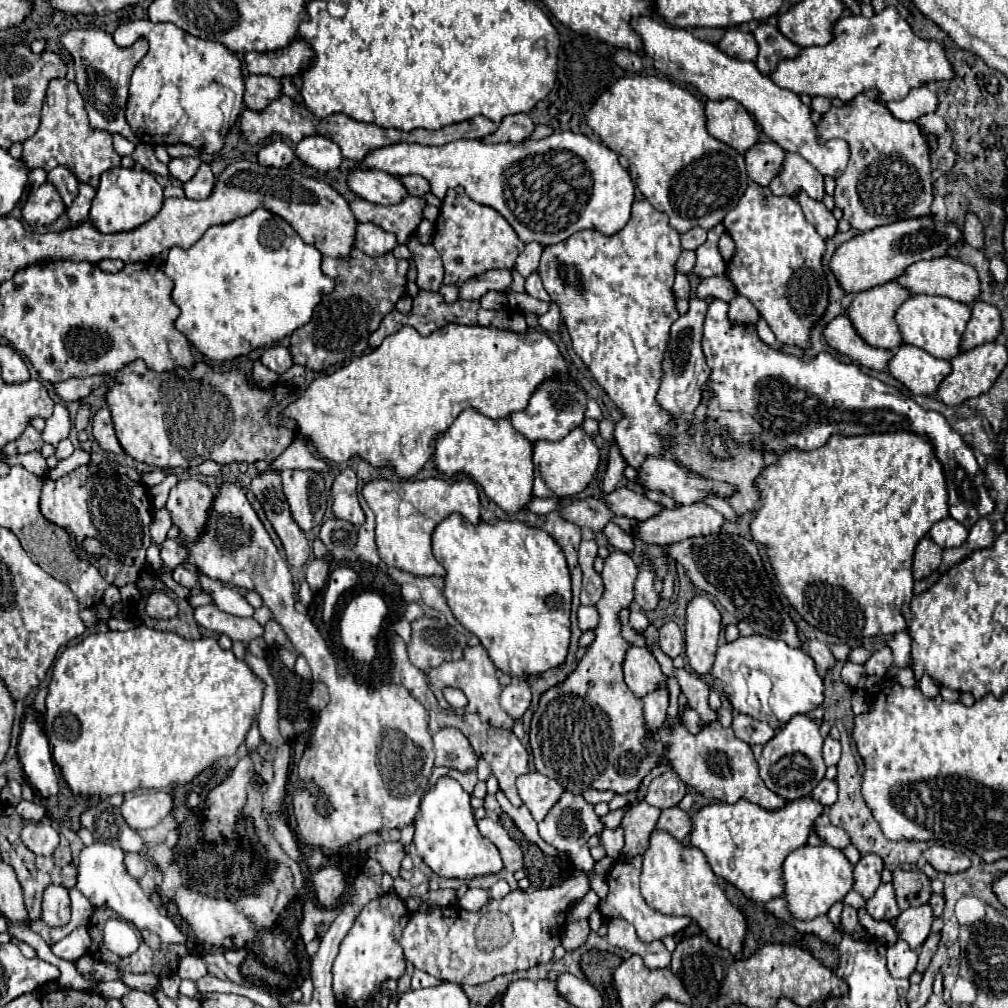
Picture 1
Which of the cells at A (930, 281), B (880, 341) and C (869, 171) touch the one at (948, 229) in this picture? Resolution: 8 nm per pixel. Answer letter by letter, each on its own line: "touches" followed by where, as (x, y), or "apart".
A: touches (920, 260)
B: touches (872, 287)
C: touches (893, 222)

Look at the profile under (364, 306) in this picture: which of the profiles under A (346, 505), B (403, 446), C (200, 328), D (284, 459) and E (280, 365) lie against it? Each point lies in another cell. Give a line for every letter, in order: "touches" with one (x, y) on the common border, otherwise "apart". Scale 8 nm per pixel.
A: apart
B: touches (361, 354)
C: touches (321, 298)
D: apart
E: touches (291, 355)

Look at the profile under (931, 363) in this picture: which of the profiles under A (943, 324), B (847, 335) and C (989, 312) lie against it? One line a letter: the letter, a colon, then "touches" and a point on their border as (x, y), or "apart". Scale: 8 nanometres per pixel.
A: touches (926, 351)
B: touches (888, 360)
C: apart

